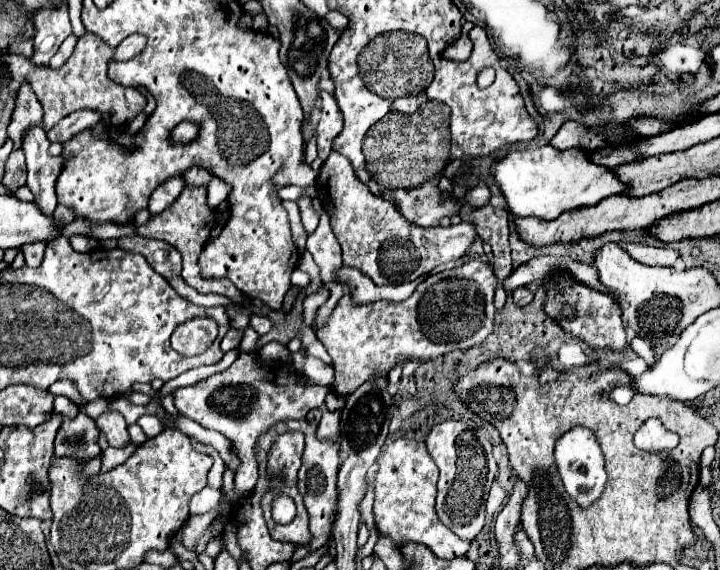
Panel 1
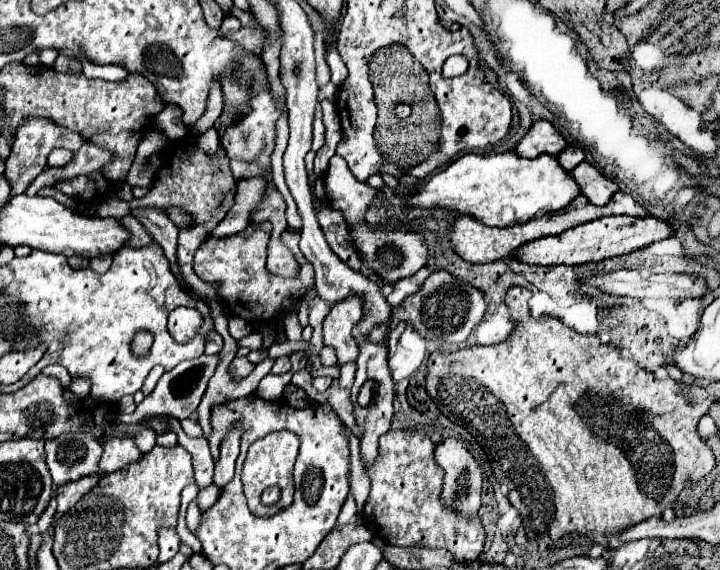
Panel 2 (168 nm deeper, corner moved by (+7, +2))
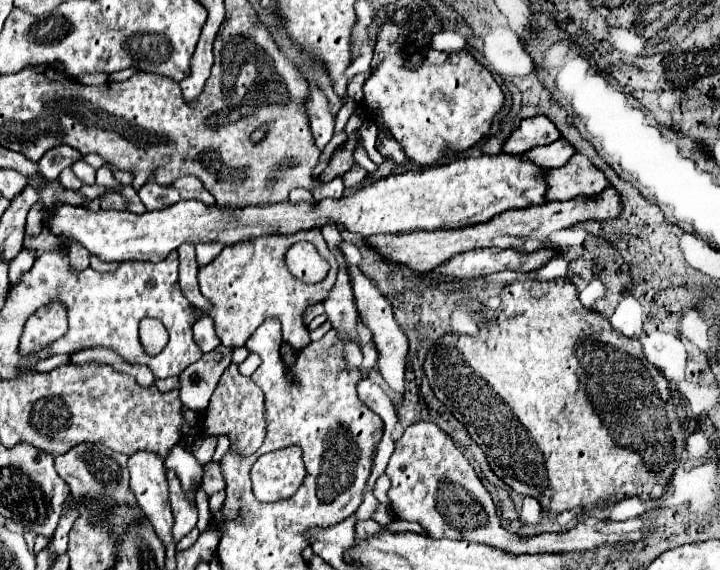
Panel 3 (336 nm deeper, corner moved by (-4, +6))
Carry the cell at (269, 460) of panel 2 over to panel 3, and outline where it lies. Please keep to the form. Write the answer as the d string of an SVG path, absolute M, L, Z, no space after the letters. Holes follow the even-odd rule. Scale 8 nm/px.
M298 445L278 449L256 459L250 479L258 501L282 501L302 485L306 469Z

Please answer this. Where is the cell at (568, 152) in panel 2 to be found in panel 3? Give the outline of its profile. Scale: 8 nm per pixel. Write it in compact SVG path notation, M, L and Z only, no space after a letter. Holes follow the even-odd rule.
M558 139L556 143L534 147L530 153L526 153L526 157L546 169L552 169L552 167L566 165L566 161L570 161L574 157L574 153L576 153L576 149L566 139Z

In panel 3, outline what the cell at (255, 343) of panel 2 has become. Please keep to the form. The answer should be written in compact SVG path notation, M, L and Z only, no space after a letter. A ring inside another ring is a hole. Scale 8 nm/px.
M220 345L220 349L204 353L202 359L180 373L180 401L184 407L196 413L206 411L210 395L214 393L224 369L232 363L232 351L234 347Z

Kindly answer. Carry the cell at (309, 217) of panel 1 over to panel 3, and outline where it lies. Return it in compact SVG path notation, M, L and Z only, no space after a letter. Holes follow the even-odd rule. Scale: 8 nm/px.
M348 263L348 273L350 273L354 303L358 309L360 323L372 331L372 341L378 349L378 371L384 377L384 381L388 383L388 387L394 387L400 393L400 403L398 403L398 407L400 407L404 391L406 391L404 385L406 385L406 363L408 363L408 339L396 325L396 321L392 317L392 307L390 307L388 299L376 289L376 285L372 285L372 281L368 281L368 277L364 277L364 273L356 265Z

